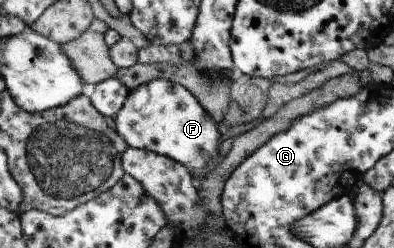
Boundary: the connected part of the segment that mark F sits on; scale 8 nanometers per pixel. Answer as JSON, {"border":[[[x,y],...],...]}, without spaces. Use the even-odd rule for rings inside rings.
{"border":[[[154,79],[130,90],[124,106],[114,119],[116,131],[128,147],[158,153],[184,165],[196,185],[202,183],[222,159],[218,124],[198,99],[178,83]]]}

